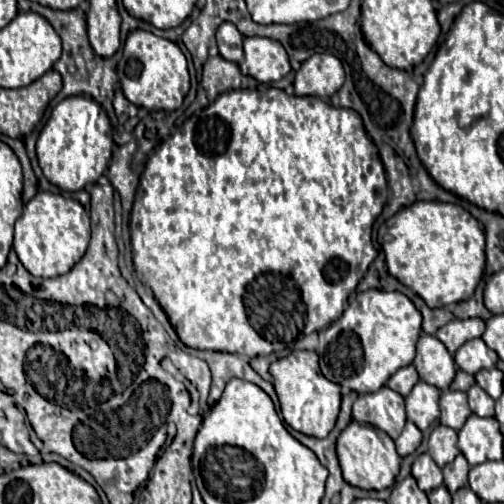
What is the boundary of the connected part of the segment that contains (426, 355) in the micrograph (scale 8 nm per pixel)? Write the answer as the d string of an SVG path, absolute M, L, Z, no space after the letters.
M422 333L418 339L418 353L414 359L414 367L418 369L420 381L430 383L440 391L448 391L456 375L454 359L446 351L442 341L426 333Z

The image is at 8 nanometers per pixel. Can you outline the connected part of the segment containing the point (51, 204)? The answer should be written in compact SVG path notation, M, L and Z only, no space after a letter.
M46 191L36 193L34 199L30 199L24 205L22 217L14 223L14 251L16 251L18 259L22 261L22 265L34 277L58 277L58 275L68 273L82 259L82 255L88 247L88 241L90 241L90 217L84 211L84 207L74 199L66 199L62 195L54 195L54 193L46 193Z

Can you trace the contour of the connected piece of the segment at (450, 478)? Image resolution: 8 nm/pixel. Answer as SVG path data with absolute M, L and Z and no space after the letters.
M462 453L452 463L448 463L442 471L444 471L444 485L448 487L450 493L456 493L460 487L468 487L470 465Z

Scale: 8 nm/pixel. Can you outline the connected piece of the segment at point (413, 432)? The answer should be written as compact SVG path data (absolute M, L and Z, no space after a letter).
M408 421L404 431L400 433L400 437L396 439L396 451L400 457L406 457L406 455L414 453L420 443L422 443L422 431L412 421Z

